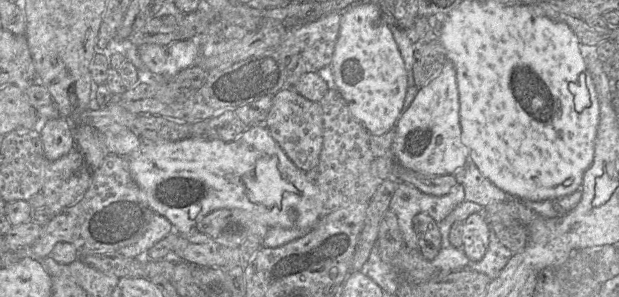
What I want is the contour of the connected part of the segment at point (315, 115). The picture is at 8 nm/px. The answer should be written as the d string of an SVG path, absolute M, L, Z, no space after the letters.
M283 88L272 97L264 127L294 165L302 171L317 168L323 143L323 120L319 102L311 102L292 88Z

